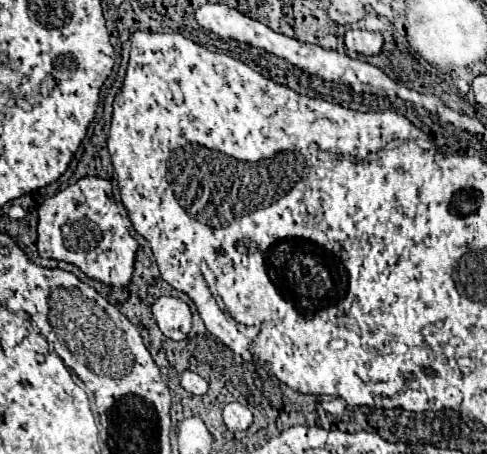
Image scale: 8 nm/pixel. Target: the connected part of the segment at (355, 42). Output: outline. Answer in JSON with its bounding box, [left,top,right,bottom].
[344,28,382,56]

